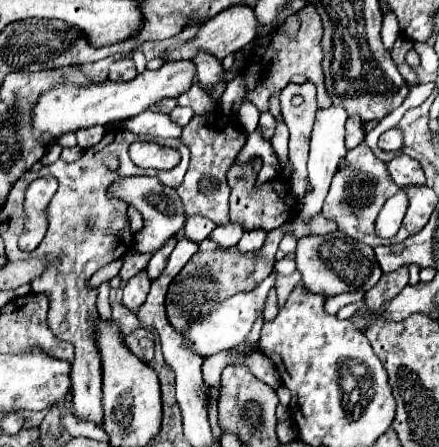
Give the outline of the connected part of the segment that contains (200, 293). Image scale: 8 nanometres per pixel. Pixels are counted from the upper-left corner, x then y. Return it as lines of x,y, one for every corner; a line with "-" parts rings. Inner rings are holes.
319,213
319,217
315,215
311,221
303,221
303,219
295,219
291,223
285,223
285,227
267,233
267,239
263,243
263,247
255,253
241,253
237,247
229,247
223,249
219,247
213,239
205,239
199,245
199,251
191,257
191,261
181,269
181,273
171,281
167,297
165,297
165,309
167,309
167,319
169,323
177,329
183,331
183,327
187,327
187,323
191,319
199,319
199,315
205,315
211,307
215,307
215,303
221,303
223,299
235,295
235,293
243,293
243,291
253,291
271,271
275,265
275,251
279,247
279,241
283,237
285,231
293,231
295,237
301,235
309,235
311,233
331,233
337,229
337,223
333,219
327,219

